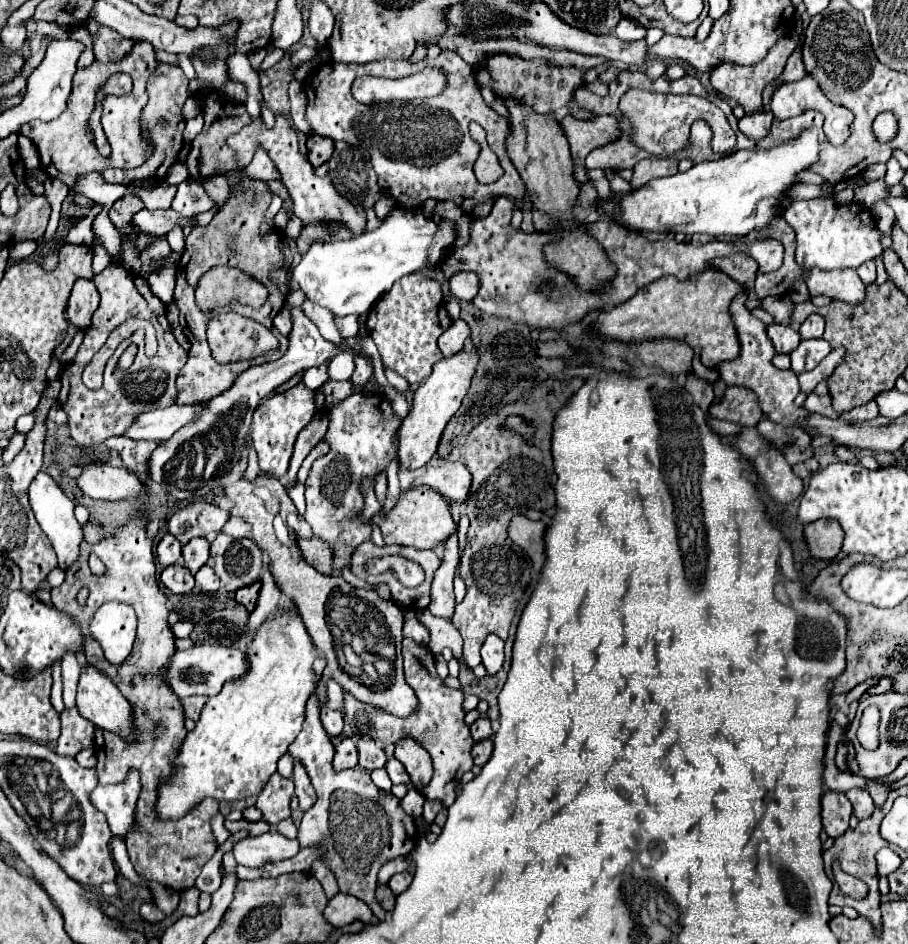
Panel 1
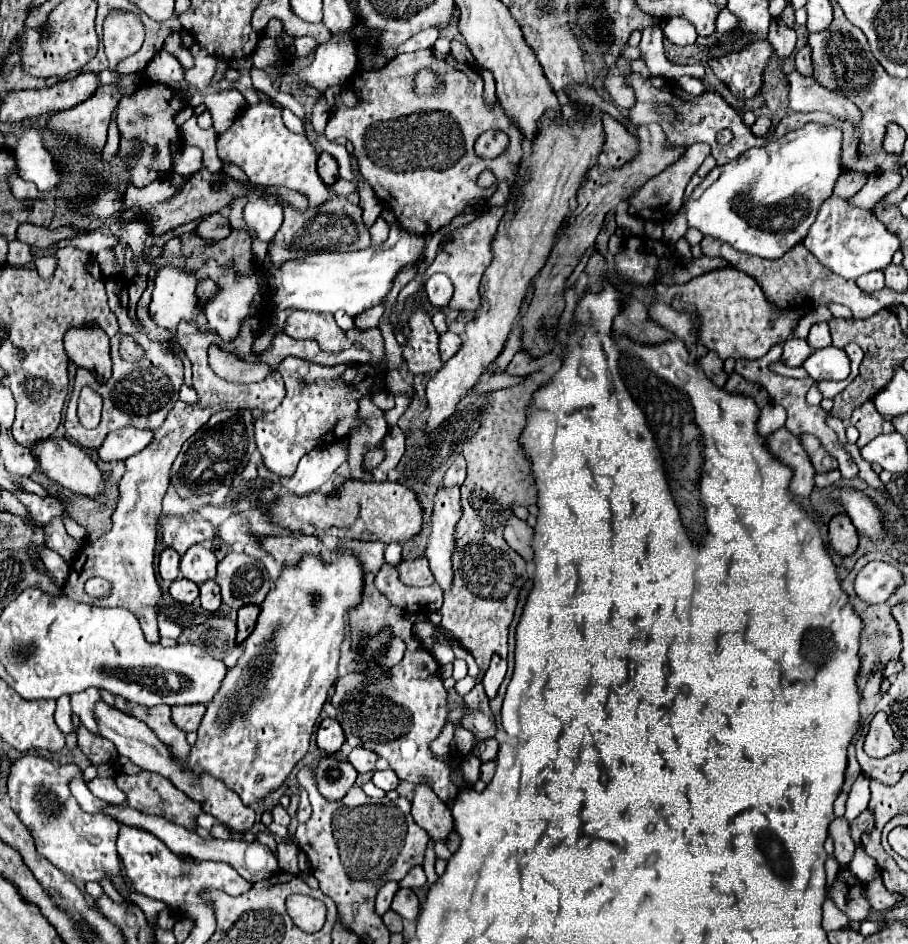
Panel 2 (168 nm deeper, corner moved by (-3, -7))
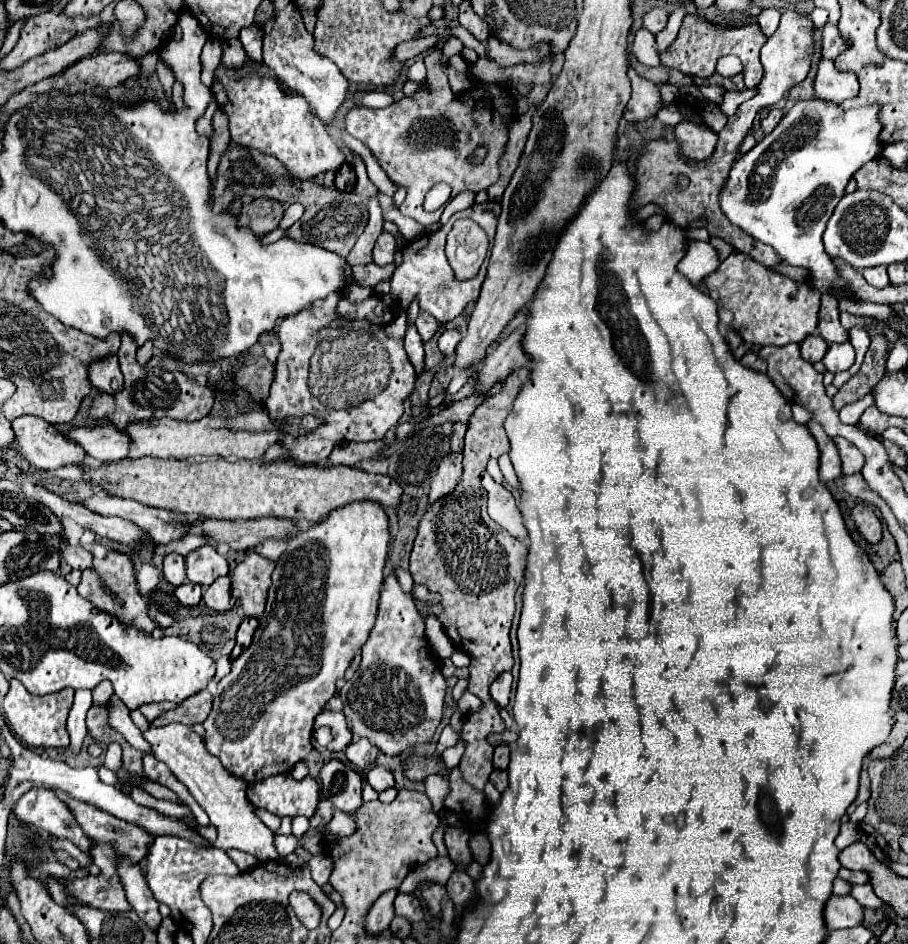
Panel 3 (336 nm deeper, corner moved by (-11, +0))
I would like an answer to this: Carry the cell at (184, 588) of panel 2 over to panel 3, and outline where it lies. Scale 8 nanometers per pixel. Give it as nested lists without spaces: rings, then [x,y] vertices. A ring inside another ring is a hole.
[[[185,582],[179,588],[175,588],[175,596],[183,606],[197,606],[201,602],[201,586]]]

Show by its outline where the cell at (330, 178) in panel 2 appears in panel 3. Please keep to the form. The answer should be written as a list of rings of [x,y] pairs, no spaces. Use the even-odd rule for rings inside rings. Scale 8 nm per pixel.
[[[349,164],[341,166],[341,170],[339,170],[339,172],[337,172],[337,176],[335,176],[335,186],[337,186],[337,190],[353,192],[355,182],[357,182],[357,176],[355,176],[353,166],[349,166]]]

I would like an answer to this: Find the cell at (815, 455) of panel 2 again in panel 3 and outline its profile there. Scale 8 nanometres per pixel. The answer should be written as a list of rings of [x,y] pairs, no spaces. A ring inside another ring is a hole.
[[[837,436],[833,440],[835,440],[835,444],[839,448],[839,454],[841,454],[843,474],[859,474],[861,468],[863,468],[863,454],[855,446],[851,446],[851,442],[847,442],[841,436]]]

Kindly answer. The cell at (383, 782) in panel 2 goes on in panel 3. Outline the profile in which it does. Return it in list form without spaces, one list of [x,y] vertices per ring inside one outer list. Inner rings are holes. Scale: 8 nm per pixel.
[[[373,766],[373,768],[367,772],[367,782],[369,782],[377,792],[383,792],[383,790],[395,786],[393,774],[391,774],[387,768],[383,768],[383,766]]]

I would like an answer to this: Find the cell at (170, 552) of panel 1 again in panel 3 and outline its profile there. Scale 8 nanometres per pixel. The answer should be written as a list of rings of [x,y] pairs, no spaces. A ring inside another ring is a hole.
[[[179,554],[165,556],[163,576],[171,586],[181,586],[185,582],[185,560]]]

